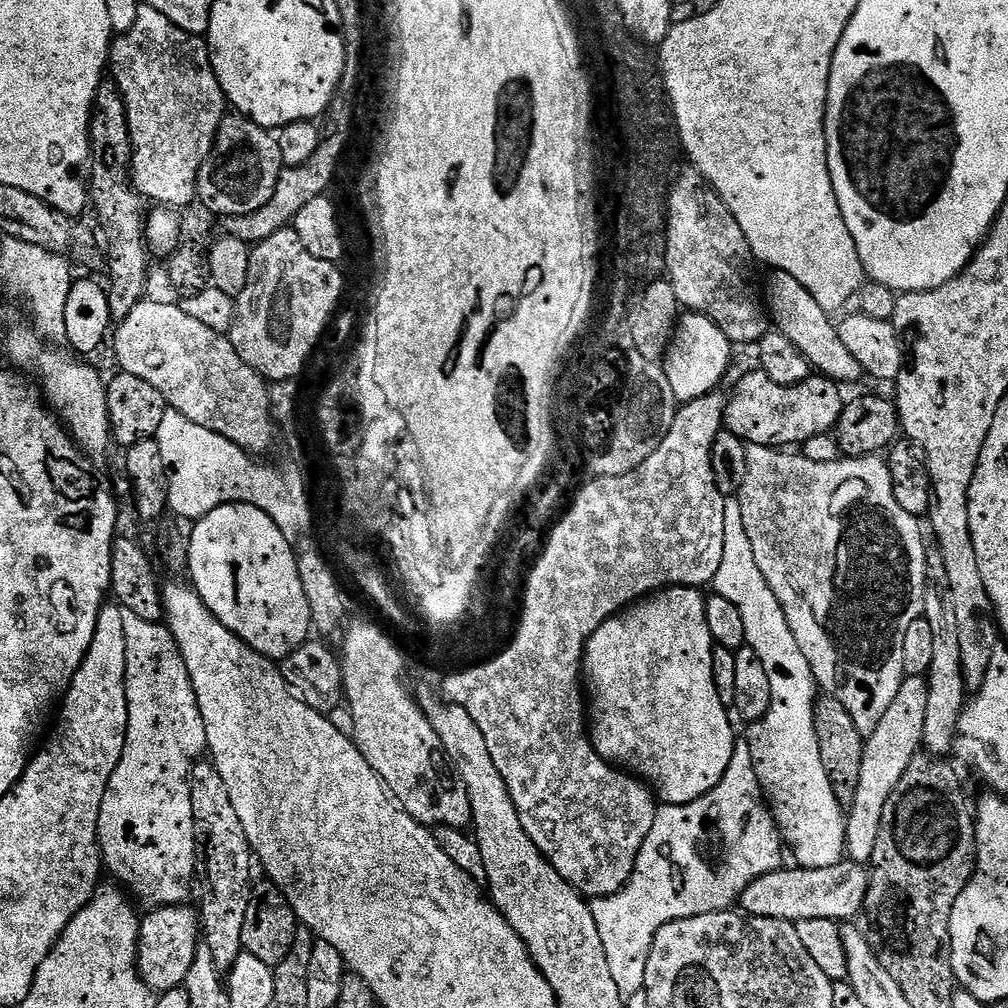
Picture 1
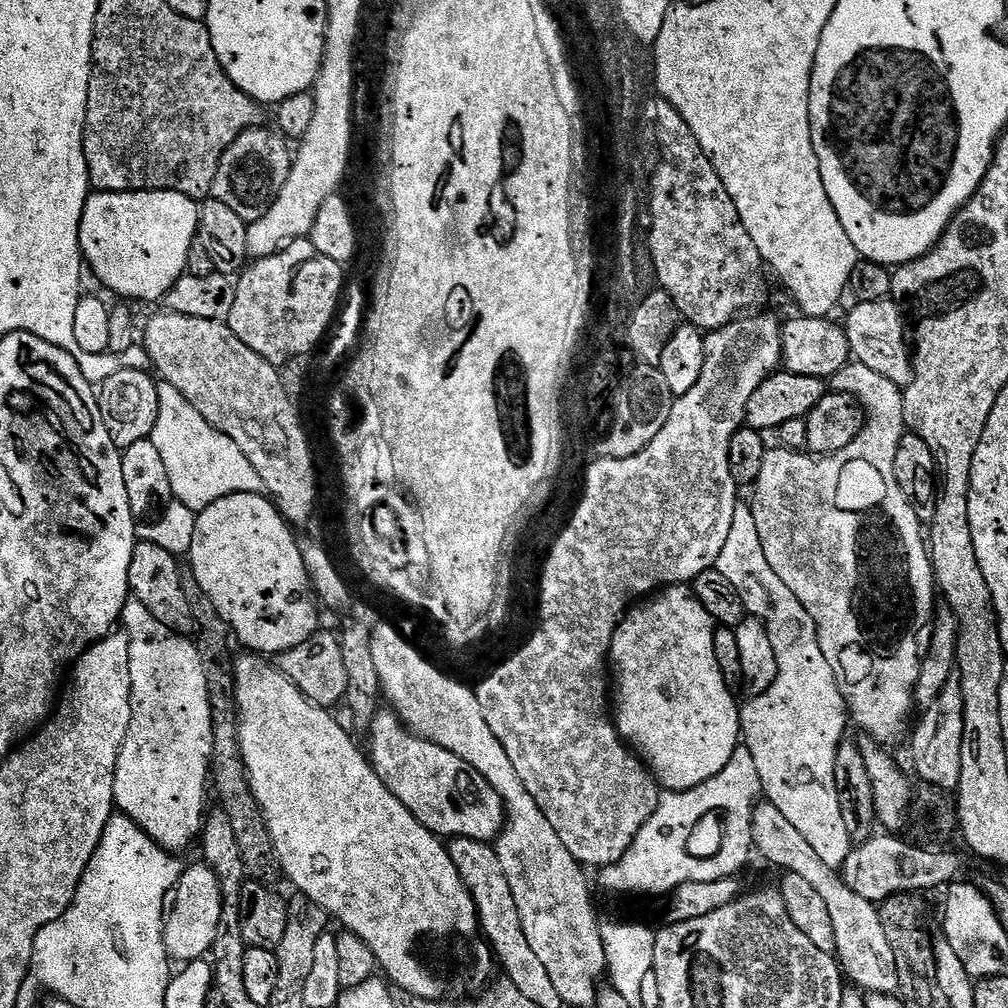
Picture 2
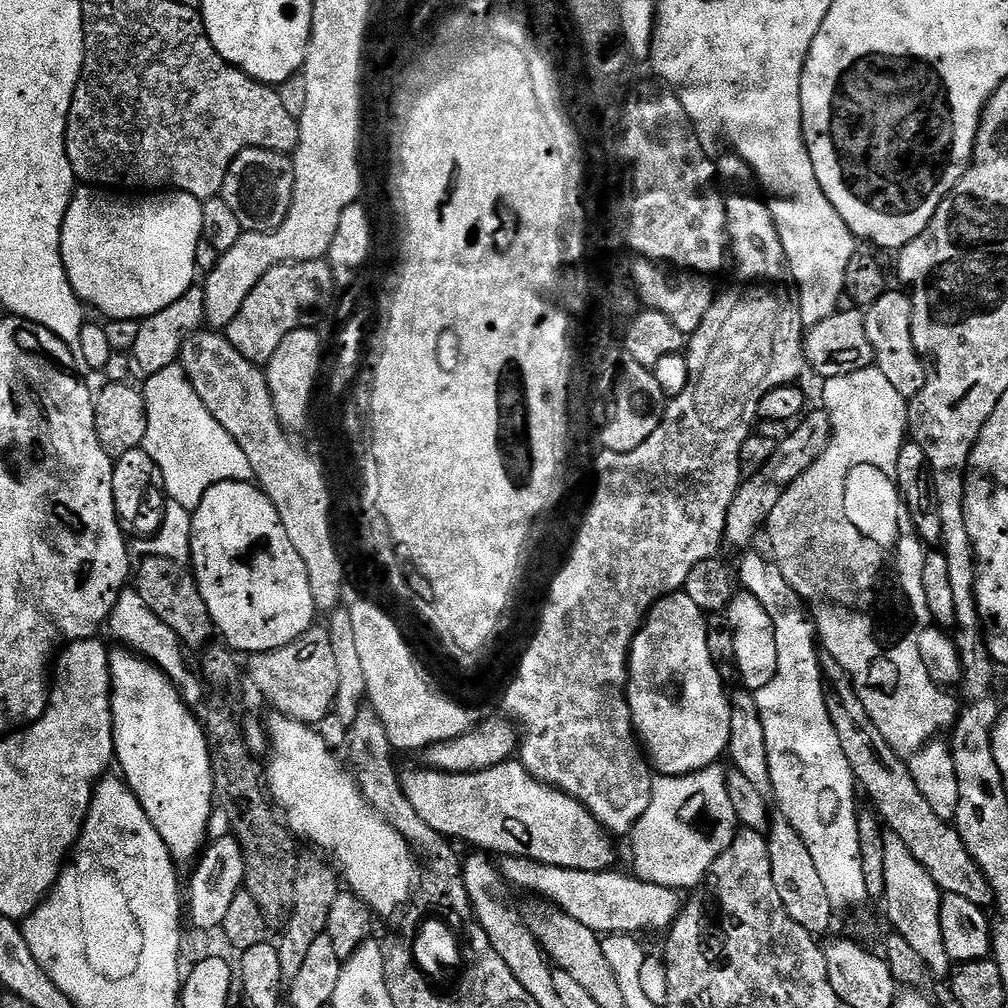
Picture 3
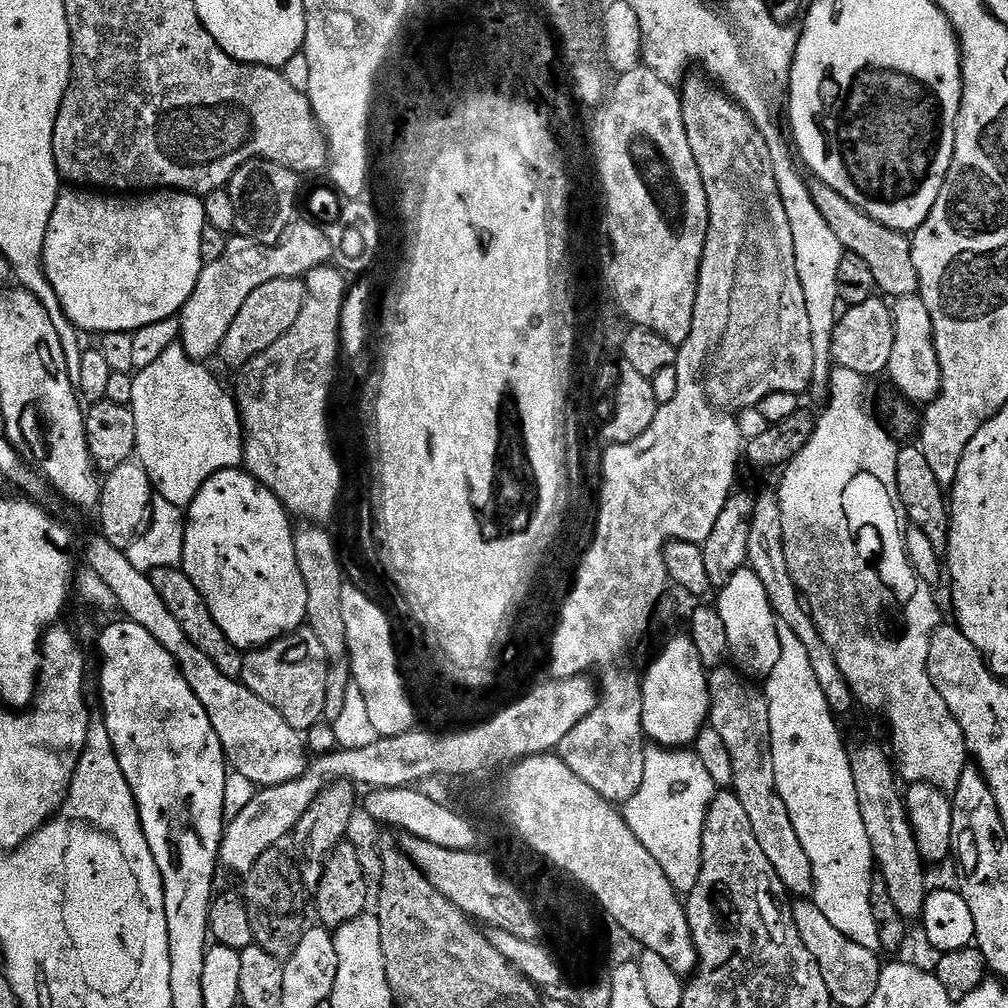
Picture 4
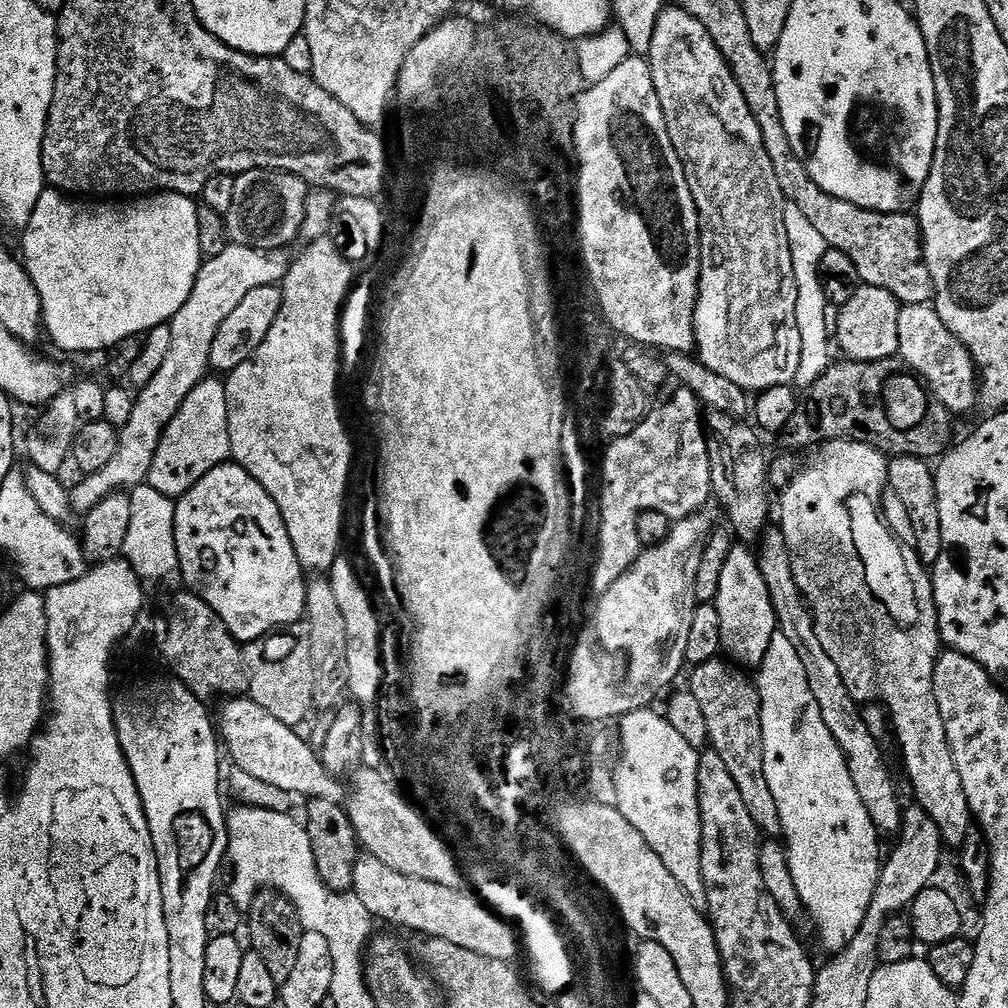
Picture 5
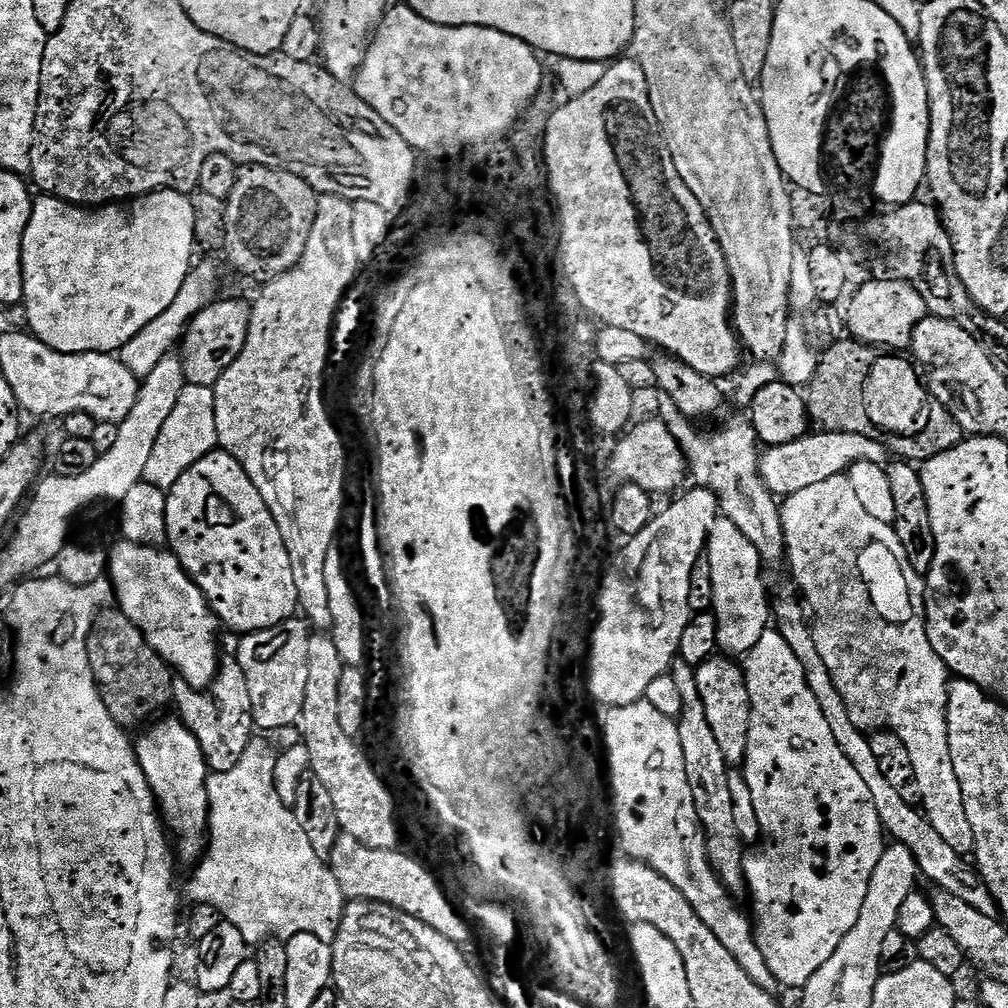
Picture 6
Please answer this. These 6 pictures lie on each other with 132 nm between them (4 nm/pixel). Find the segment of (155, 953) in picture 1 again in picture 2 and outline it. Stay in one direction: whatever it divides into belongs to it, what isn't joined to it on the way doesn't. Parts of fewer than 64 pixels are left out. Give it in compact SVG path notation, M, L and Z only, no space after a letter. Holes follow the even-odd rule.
M207 863L188 864L170 896L164 913L164 945L173 961L191 962L205 959L214 946L222 918L224 895L214 870Z

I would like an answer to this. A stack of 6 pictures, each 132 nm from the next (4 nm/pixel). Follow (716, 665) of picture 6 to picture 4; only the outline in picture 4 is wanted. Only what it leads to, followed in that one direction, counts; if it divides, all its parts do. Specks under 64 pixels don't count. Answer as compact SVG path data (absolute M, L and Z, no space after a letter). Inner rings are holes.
M735 666L713 668L708 672L708 689L710 690L710 726L718 730L726 750L730 750L732 767L731 791L735 792L738 802L750 817L750 826L754 826L754 838L762 846L774 874L778 874L781 889L793 892L793 897L808 898L812 895L812 867L802 842L798 840L798 830L790 822L790 810L778 794L774 778L774 754L770 738L770 710L768 697L761 685L753 682Z

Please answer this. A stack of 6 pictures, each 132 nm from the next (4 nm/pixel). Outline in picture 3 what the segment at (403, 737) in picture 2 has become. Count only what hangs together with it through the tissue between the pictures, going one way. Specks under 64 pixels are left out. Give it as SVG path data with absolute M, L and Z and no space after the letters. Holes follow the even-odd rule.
M505 762L470 773L423 771L403 773L404 793L406 798L410 798L410 806L418 810L418 818L422 818L430 830L438 830L438 834L453 841L465 840L476 847L473 849L488 854L497 854L499 857L527 856L538 863L570 870L606 871L616 864L616 852L612 849L614 840L604 827L575 798L541 784L519 762Z

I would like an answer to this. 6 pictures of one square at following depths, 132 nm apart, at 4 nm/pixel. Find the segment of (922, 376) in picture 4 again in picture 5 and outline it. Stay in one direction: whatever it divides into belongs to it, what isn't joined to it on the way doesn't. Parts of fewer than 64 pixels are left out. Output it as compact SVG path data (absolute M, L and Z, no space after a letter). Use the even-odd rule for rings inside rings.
M906 304L898 318L898 356L917 377L922 378L935 403L946 406L953 414L968 412L978 404L978 369L960 339L938 318L935 307L928 304Z

